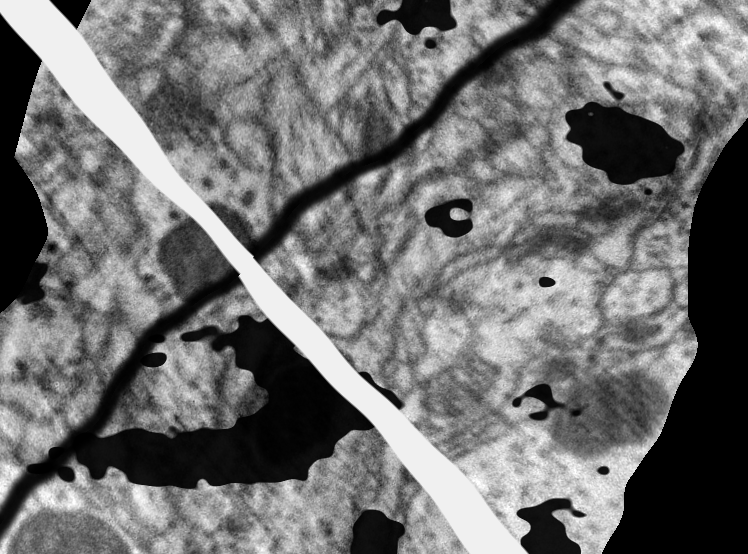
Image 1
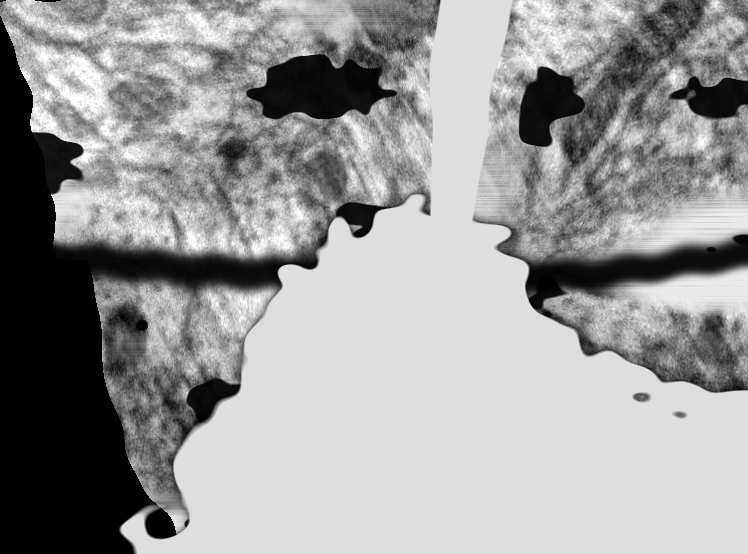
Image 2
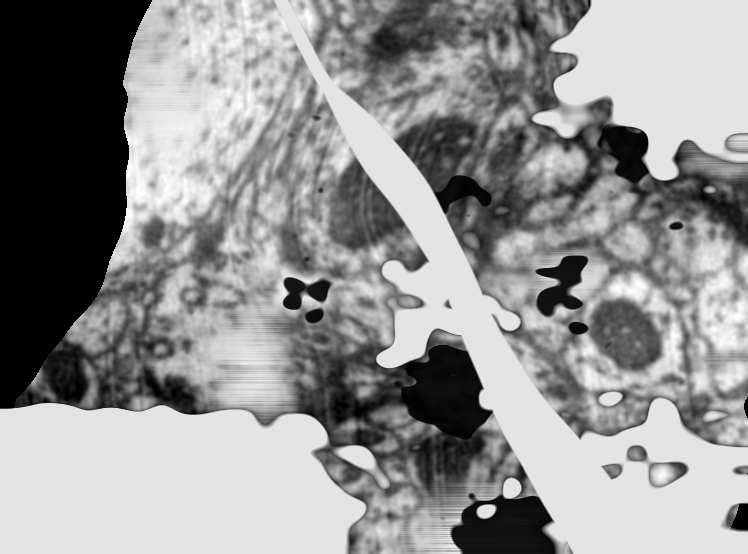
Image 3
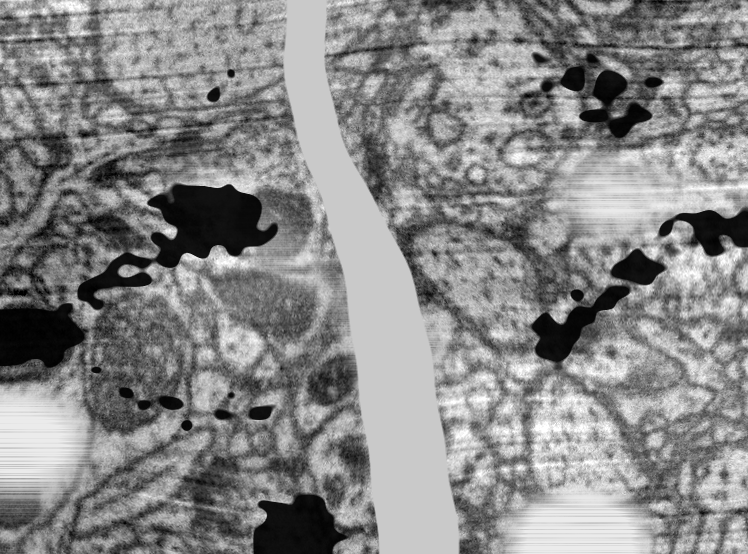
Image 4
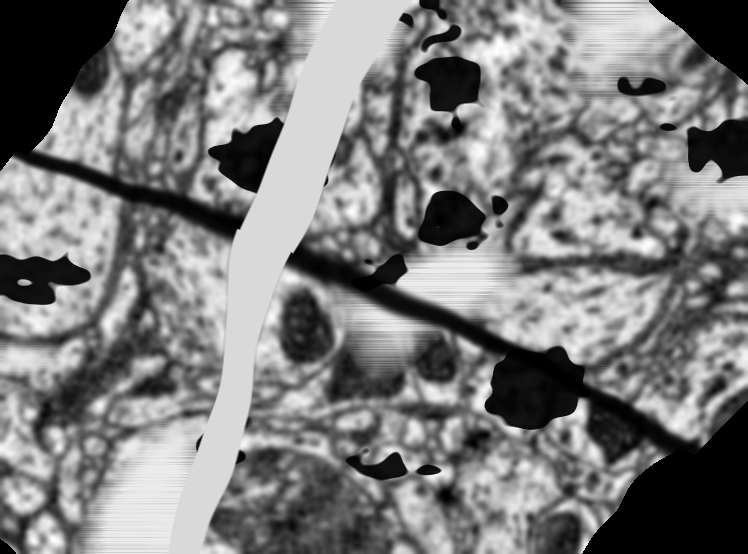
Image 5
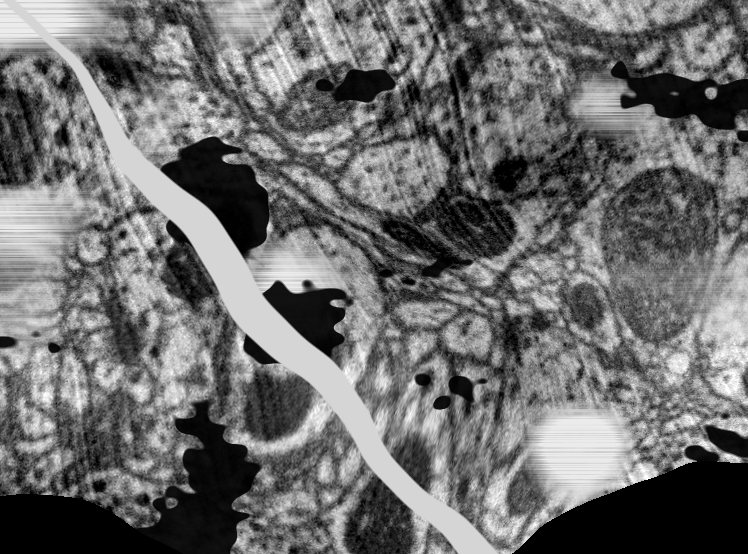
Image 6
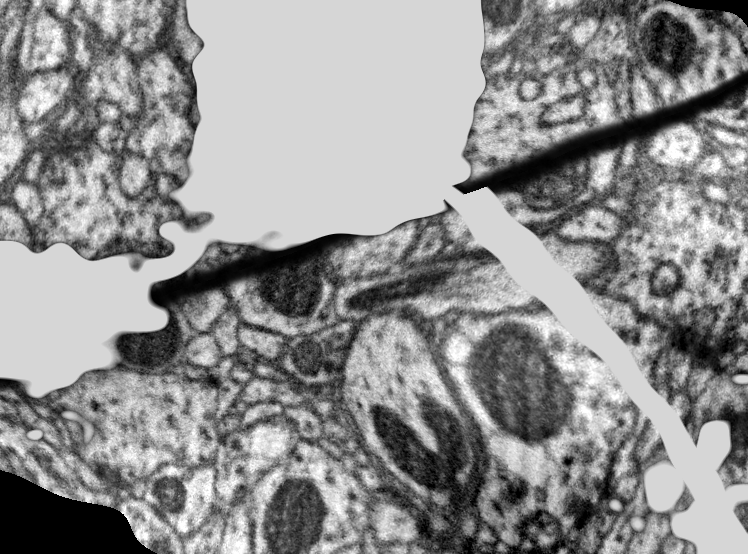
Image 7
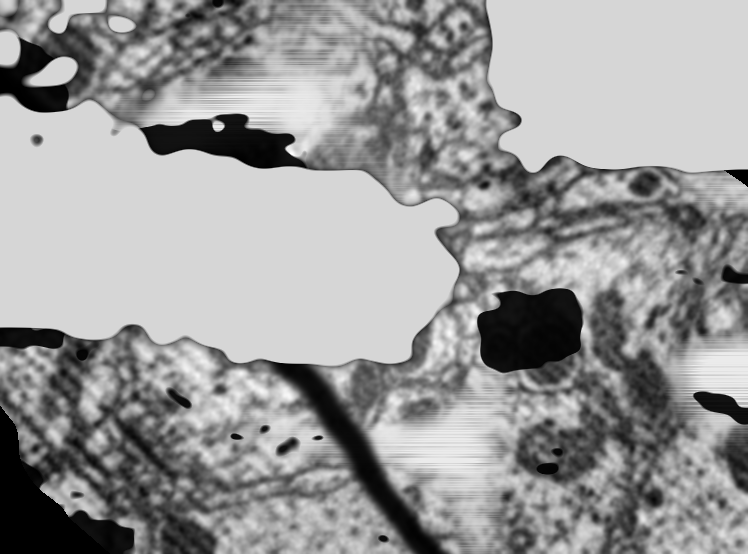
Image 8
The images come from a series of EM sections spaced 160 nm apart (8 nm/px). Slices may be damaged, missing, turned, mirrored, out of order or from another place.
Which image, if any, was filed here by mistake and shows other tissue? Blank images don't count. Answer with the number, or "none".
none

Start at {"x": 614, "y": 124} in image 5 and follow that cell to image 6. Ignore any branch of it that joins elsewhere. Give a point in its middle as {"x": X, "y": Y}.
{"x": 92, "y": 244}

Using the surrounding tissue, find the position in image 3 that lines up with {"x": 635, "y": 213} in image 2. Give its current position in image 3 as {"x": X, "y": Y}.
{"x": 727, "y": 234}

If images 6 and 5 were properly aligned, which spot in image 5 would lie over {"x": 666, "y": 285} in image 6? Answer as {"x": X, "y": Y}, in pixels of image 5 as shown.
{"x": 317, "y": 540}

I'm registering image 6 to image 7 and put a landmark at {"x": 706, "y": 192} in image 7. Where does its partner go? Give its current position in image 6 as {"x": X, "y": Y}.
{"x": 152, "y": 78}

